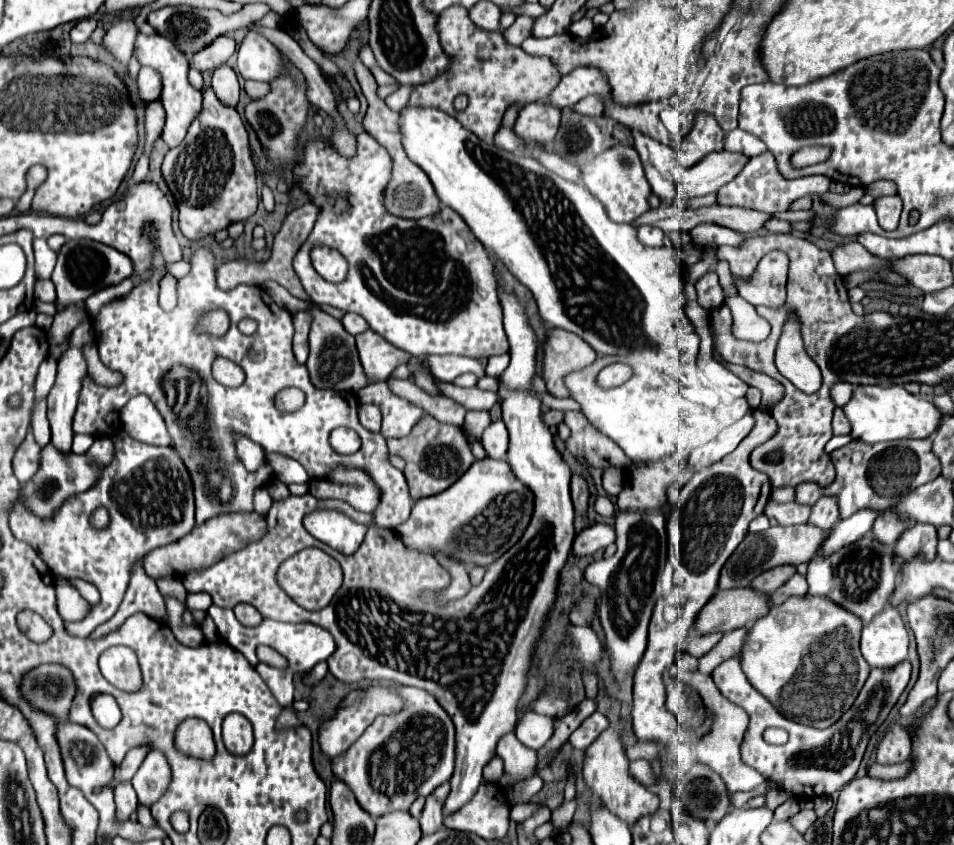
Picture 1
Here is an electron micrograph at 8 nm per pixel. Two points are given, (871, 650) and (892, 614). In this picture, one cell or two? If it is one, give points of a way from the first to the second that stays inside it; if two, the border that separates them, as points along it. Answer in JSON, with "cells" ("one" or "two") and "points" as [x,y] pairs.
{"cells":"one","points":[[878,637],[876,626]]}

